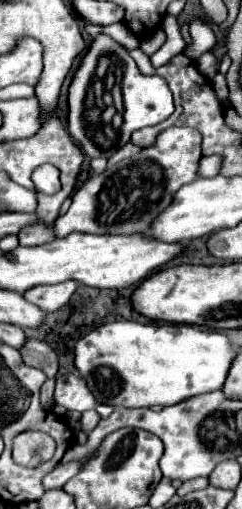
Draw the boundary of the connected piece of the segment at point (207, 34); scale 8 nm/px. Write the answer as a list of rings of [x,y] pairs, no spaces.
[[[193,19],[189,25],[189,31],[191,31],[193,43],[187,47],[185,53],[187,53],[187,57],[193,57],[193,61],[195,61],[201,53],[209,51],[215,45],[217,37],[207,19]]]

